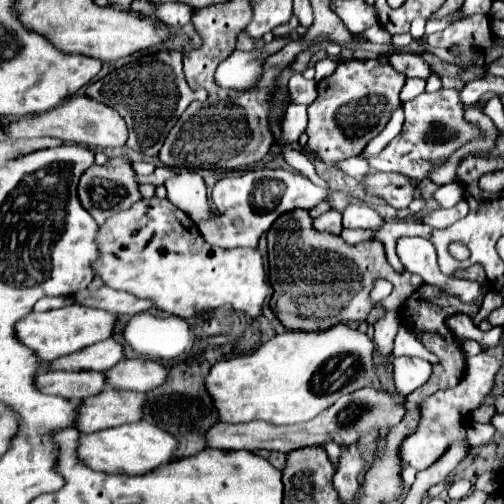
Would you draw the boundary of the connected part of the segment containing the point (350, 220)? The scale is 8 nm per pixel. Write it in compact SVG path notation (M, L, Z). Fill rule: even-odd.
M349 204L343 210L343 226L345 228L369 228L379 230L383 226L383 218L365 204Z

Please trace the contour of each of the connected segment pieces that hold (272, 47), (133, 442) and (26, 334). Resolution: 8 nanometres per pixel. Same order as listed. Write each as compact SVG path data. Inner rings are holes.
M283 36L283 38L273 38L265 48L261 50L251 50L251 52L241 52L233 50L227 60L223 60L215 72L215 80L223 88L233 88L233 90L245 90L253 86L261 74L261 62L263 56L279 52L283 46L287 46L293 38Z
M141 420L141 422L123 424L123 426L93 432L93 434L83 434L79 438L77 458L89 468L101 470L107 474L145 474L169 462L173 458L175 446L177 442L171 434L163 432L159 426L153 426Z
M65 306L59 310L49 310L49 312L31 312L27 314L23 320L19 320L15 324L15 336L17 340L27 346L39 360L49 362L55 360L59 356L77 352L85 346L91 346L95 342L107 340L113 336L113 326L115 326L117 318L105 310L97 310L97 308L87 308L87 306Z

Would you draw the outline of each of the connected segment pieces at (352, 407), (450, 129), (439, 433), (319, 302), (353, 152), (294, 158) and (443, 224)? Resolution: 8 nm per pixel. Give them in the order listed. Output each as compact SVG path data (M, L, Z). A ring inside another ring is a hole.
M361 388L351 392L349 396L341 396L333 406L329 406L325 412L321 412L317 418L295 424L295 426L273 426L265 422L249 422L249 424L215 424L205 432L205 446L217 448L217 450L279 450L279 452L291 452L295 448L305 446L319 446L327 444L329 440L337 442L339 446L353 444L355 440L361 440L371 430L379 430L383 426L395 426L401 416L405 414L403 400L397 400L397 396L389 392L379 392L375 388Z
M439 90L433 94L419 94L417 98L403 104L405 108L405 124L403 130L383 148L383 152L369 160L375 172L397 172L407 178L423 178L427 176L433 164L447 158L461 144L479 136L477 128L463 120L463 104L459 100L457 90Z
M479 352L477 356L467 358L465 376L461 378L461 382L455 388L437 390L433 395L423 400L420 409L421 419L417 430L401 442L399 458L405 464L413 466L415 470L425 470L445 452L445 446L449 446L449 442L465 438L467 432L465 432L465 426L461 426L461 422L465 424L467 414L483 404L483 398L491 392L493 378L501 366L503 366L503 360L497 360L495 356L491 356L487 352Z
M291 210L281 214L267 232L267 248L269 248L269 282L273 286L273 296L269 300L269 306L285 330L321 332L337 324L347 324L355 320L363 322L369 314L369 308L373 306L369 292L373 290L373 284L379 278L389 280L393 284L391 296L383 300L383 306L389 310L399 310L403 302L423 284L423 280L417 274L409 274L409 272L397 274L387 262L385 246L379 240L369 240L349 246L341 236L315 230L313 218L309 216L307 210Z
M379 60L341 62L331 76L317 82L319 94L309 106L309 124L305 130L309 136L309 150L329 166L363 154L369 140L385 128L391 114L401 104L399 92L403 84L405 76Z
M286 147L282 149L285 161L293 170L301 172L314 184L321 184L321 187L327 187L327 183L317 175L314 164L310 161L307 154L303 152Z
M461 200L455 208L451 208L451 210L443 210L443 208L437 208L437 210L433 210L433 212L429 212L425 218L423 218L423 222L425 224L429 224L429 226L444 229L460 220L469 212L469 206L467 206L467 200Z

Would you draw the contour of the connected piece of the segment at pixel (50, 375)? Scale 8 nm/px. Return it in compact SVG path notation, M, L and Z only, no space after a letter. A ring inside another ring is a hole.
M45 372L35 378L35 386L43 394L61 396L65 400L81 400L95 396L105 388L101 372Z

